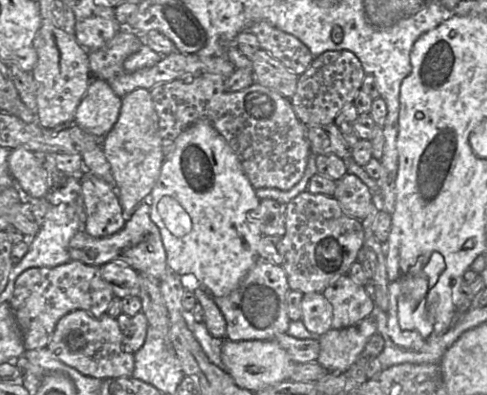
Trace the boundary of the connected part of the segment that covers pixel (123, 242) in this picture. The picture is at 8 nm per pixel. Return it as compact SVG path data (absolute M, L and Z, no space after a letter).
M151 197L147 201L141 202L124 227L111 236L95 238L84 230L80 230L69 242L70 261L79 261L85 265L96 267L101 267L109 262L121 261L139 275L152 276L161 281L169 272L169 268L159 230L150 219L150 205Z

